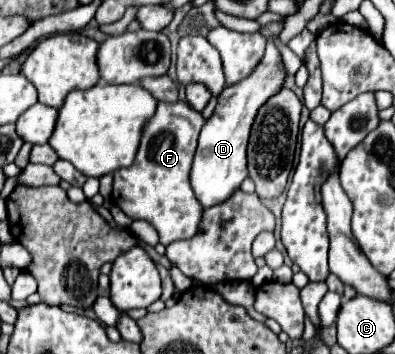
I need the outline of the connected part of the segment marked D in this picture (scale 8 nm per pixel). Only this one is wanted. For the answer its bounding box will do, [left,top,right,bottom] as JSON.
[190,22,286,206]

